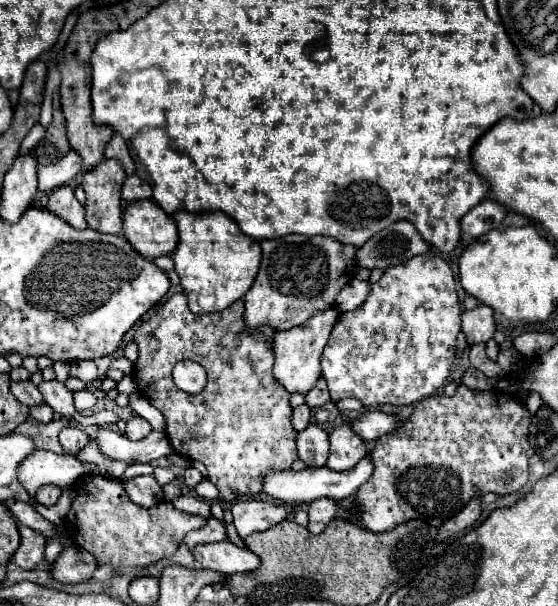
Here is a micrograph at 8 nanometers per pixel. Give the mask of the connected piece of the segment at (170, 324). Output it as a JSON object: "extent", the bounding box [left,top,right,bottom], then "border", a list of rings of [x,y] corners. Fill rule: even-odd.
{"extent":[134,292,298,502],"border":[[[184,292],[172,294],[170,300],[166,300],[146,322],[142,322],[136,332],[134,340],[140,348],[140,356],[134,364],[134,382],[138,386],[138,392],[142,398],[146,398],[150,404],[154,404],[166,420],[166,436],[172,444],[172,448],[188,458],[188,460],[200,460],[210,474],[210,480],[220,490],[222,502],[234,502],[242,496],[260,494],[260,474],[268,468],[290,468],[294,460],[298,460],[298,448],[296,448],[296,430],[292,428],[292,406],[290,406],[290,394],[280,388],[274,382],[272,376],[272,334],[274,328],[246,328],[244,322],[244,300],[236,300],[222,312],[196,316],[190,312],[186,304]],[[180,360],[192,360],[206,368],[208,384],[200,394],[188,394],[176,388],[172,382],[172,368]]]}

